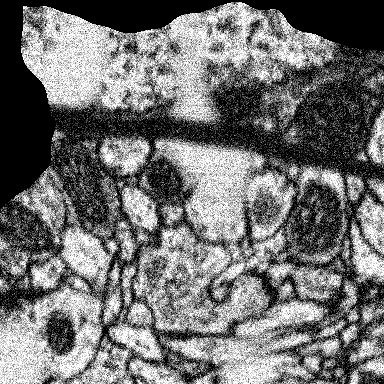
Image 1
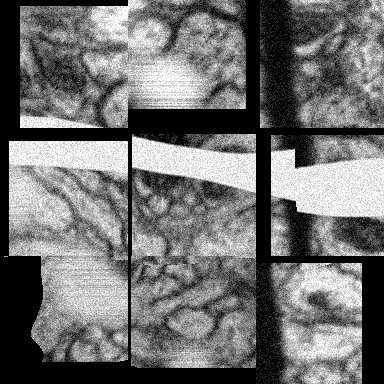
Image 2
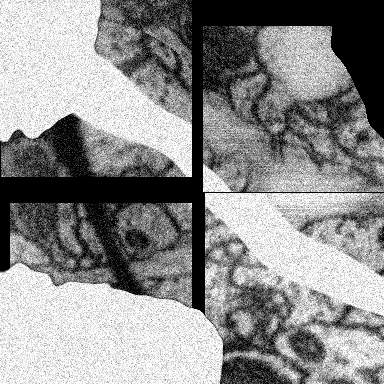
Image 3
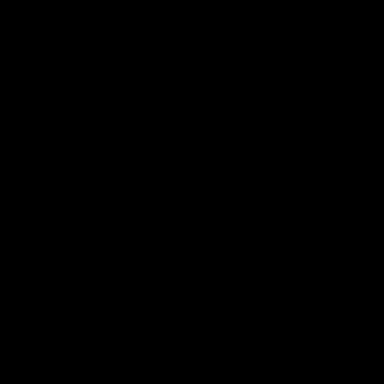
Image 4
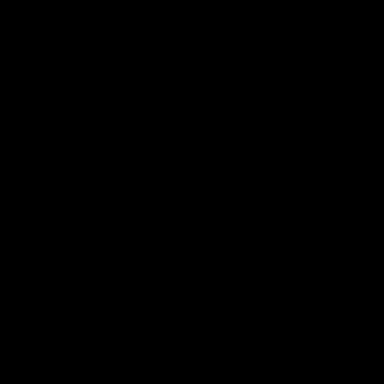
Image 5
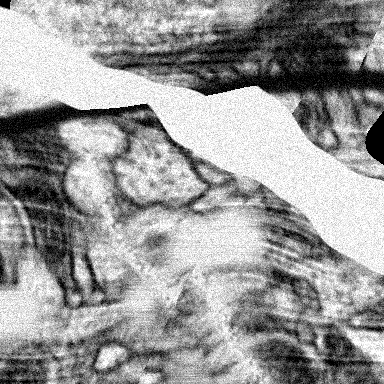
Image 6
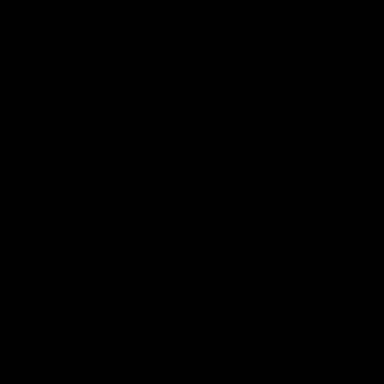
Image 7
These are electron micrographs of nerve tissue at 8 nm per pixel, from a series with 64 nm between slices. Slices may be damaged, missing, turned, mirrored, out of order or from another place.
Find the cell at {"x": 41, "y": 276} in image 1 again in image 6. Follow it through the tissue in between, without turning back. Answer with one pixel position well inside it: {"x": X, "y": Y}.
{"x": 81, "y": 325}

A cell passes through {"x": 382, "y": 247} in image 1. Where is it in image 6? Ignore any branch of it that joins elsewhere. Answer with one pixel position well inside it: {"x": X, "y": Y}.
{"x": 343, "y": 120}

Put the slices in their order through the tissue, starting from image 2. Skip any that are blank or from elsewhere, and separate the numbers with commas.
2, 3, 6, 1

